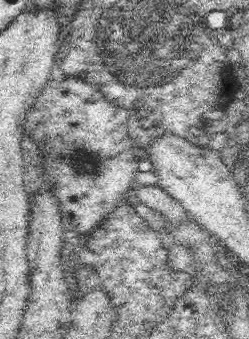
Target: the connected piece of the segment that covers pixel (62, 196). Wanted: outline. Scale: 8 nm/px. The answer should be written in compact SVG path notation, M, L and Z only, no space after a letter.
M71 76L62 81L49 80L26 115L25 137L37 146L38 161L52 185L51 193L57 202L63 231L75 231L79 240L87 239L130 192L129 185L137 173L140 160L133 151L133 140L129 138L129 118L129 107L109 99L100 87Z

